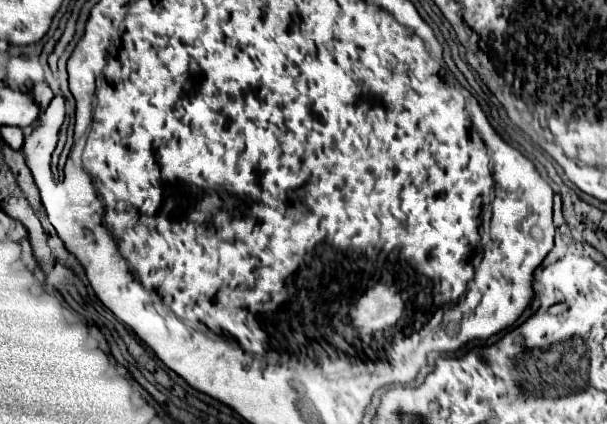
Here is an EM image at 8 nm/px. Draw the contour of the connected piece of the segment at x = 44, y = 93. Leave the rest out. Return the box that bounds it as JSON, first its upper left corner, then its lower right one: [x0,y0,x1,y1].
[33,82,53,108]

